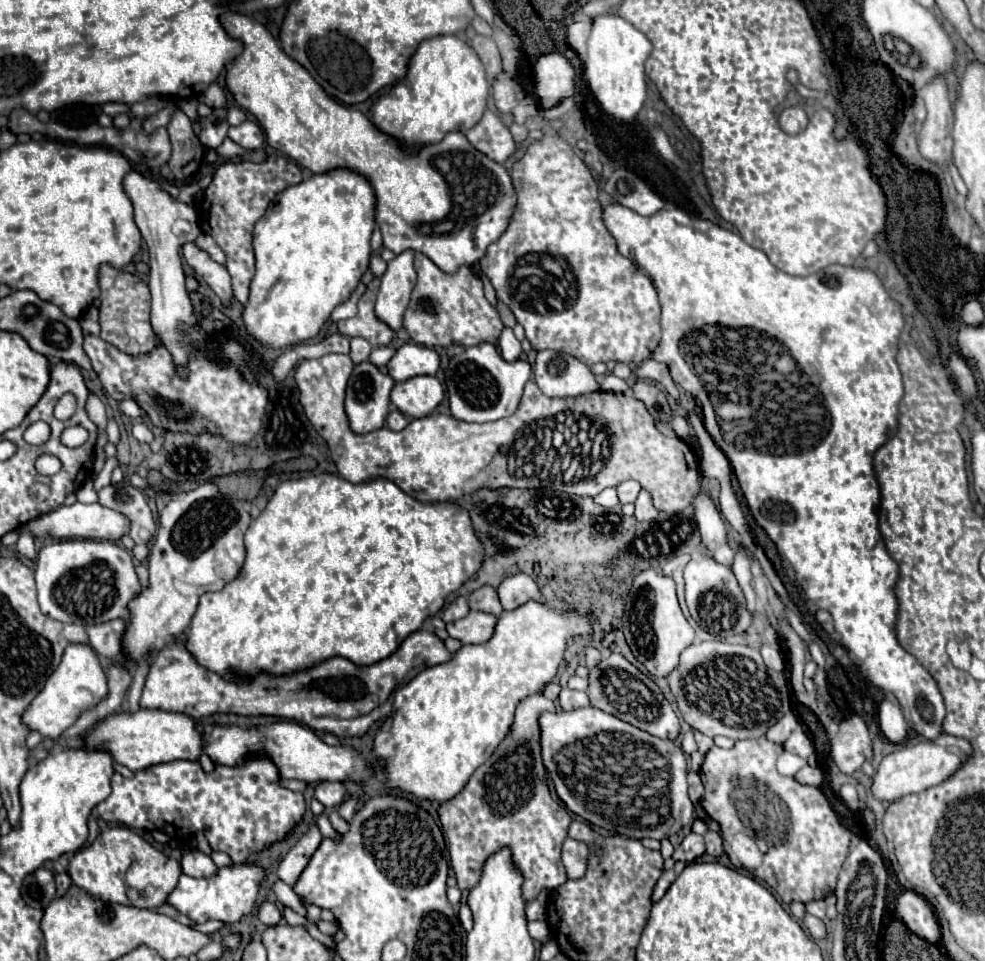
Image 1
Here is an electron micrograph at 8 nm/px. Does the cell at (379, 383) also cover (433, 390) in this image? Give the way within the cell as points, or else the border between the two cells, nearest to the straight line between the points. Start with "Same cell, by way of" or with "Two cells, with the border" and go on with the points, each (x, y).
Two cells, with the border (392, 405), (392, 401), (390, 400), (390, 394), (396, 382)

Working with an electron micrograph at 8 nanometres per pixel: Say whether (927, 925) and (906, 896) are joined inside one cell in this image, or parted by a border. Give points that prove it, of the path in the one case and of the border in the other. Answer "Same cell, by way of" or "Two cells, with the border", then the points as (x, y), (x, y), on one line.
Same cell, by way of (922, 925), (922, 912)

